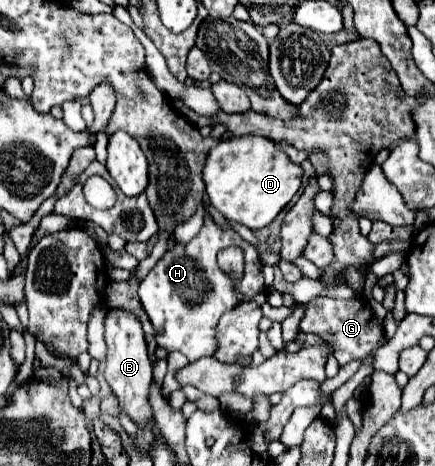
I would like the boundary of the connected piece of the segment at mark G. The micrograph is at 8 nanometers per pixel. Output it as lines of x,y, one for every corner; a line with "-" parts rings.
350,297
348,301
312,299
304,305
304,309
306,311
300,321
300,329
306,333
316,333
326,343
330,343
340,365
346,365
352,359
364,359
370,351
384,345
384,321
378,321
370,303
364,297

